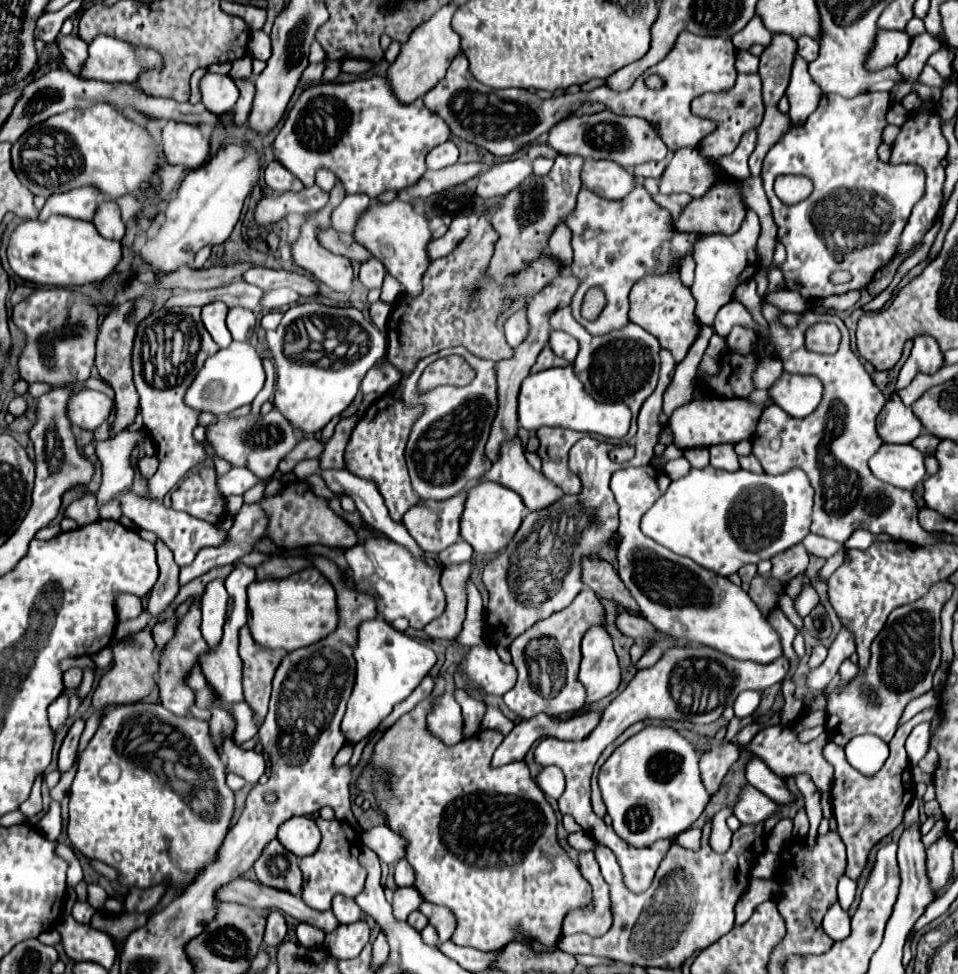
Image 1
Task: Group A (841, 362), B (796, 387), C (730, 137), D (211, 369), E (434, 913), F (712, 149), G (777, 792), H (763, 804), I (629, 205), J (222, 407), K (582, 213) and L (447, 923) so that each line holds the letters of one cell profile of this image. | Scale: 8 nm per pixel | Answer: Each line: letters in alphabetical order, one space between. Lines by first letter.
A
B
C F
D J
E L
G
H
I K

